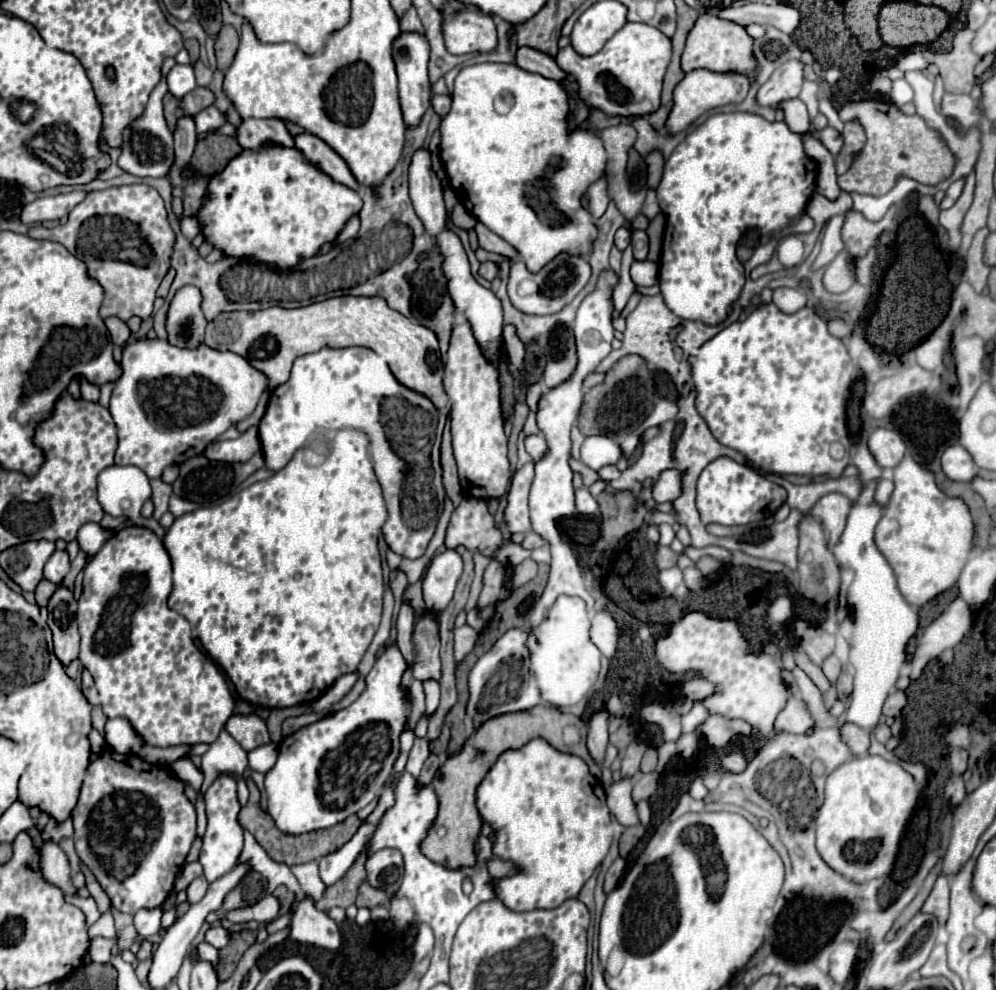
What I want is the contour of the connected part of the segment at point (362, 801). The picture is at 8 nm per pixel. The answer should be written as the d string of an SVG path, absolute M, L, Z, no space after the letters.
M386 645L386 651L376 659L374 667L366 675L364 693L350 707L334 715L326 715L322 721L302 727L294 735L282 739L278 761L266 773L264 781L268 793L268 813L282 833L302 835L318 829L328 829L366 807L380 793L392 775L394 761L400 755L400 735L408 727L412 701L410 693L402 687L402 675L408 667L410 665L406 663L398 645Z

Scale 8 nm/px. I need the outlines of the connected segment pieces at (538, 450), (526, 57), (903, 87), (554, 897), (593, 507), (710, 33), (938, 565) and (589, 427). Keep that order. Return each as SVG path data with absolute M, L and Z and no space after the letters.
M530 435L526 439L526 451L532 455L534 461L540 461L548 453L548 445L544 435Z
M520 47L516 51L516 65L522 67L524 71L540 73L554 81L562 81L566 77L566 73L556 65L556 61L552 57L548 57L546 53L540 53L532 47Z
M904 79L894 81L894 85L892 85L892 93L890 93L890 99L894 101L894 105L904 105L904 103L912 101L912 97L914 97L912 87L910 87Z
M530 741L524 749L502 753L488 777L480 783L476 805L484 821L496 831L492 837L496 857L512 859L520 867L518 875L502 879L496 885L498 899L512 911L554 909L566 899L578 897L582 885L602 863L612 843L614 831L600 781L590 775L588 765L580 757L556 753L546 741Z
M586 487L576 489L576 509L578 509L578 513L588 515L588 517L592 517L598 511L598 503L596 503L596 499L590 495L590 491Z
M710 13L700 15L694 29L688 35L688 41L682 53L682 71L688 73L700 67L706 67L716 73L738 71L752 79L752 73L756 73L756 61L752 61L752 39L746 33L746 29Z
M906 457L894 469L894 485L894 493L876 525L876 545L892 561L904 599L910 605L922 607L956 585L972 553L974 521L964 499L940 491L934 475L914 459Z
M626 355L606 371L606 377L600 385L586 391L578 415L578 429L584 435L606 435L606 437L628 435L630 431L638 429L648 409L652 409L652 401L654 401L654 377L644 357Z

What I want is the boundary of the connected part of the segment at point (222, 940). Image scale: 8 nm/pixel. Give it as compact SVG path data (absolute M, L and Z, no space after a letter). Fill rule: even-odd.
M210 927L204 941L214 945L216 949L224 949L228 945L228 941L230 941L230 933L224 927Z

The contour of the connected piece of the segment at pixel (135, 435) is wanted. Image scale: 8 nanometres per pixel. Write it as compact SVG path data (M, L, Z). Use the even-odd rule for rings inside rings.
M168 339L132 341L122 353L122 369L110 399L110 413L118 427L116 465L136 465L150 479L160 477L168 465L180 465L182 461L204 453L208 443L256 409L260 395L268 387L268 377L232 351L218 351L208 345L198 345L196 349L176 347L170 345ZM206 385L216 391L202 391Z

